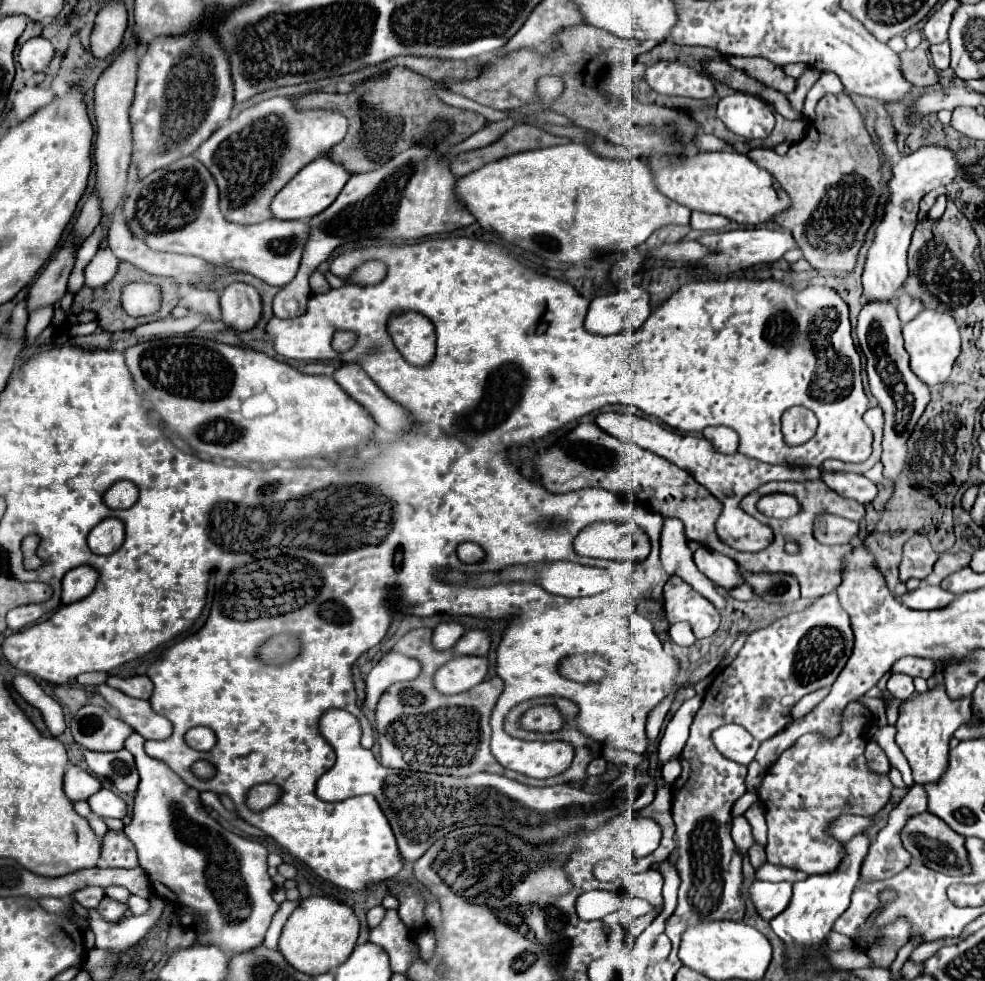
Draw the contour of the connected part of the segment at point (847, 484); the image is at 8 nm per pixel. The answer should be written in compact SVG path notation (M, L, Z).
M821 470L821 480L835 490L841 496L853 498L861 504L873 502L877 494L877 486L865 478L863 474L853 474L853 472L825 472Z

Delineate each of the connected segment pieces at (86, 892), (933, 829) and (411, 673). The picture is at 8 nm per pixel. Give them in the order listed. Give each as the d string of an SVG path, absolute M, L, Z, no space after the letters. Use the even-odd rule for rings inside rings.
M89 886L89 888L77 890L77 892L73 894L73 898L75 898L81 906L85 906L87 910L97 908L97 904L103 900L103 896L105 896L103 888L97 888L97 886Z
M921 812L915 814L907 820L905 828L901 830L901 842L903 846L911 852L913 860L925 864L927 868L941 872L941 874L949 874L949 876L963 876L969 874L969 862L967 862L967 852L965 852L965 838L959 836L957 832L953 832L941 818L933 816L931 812Z
M387 652L369 672L365 680L365 700L363 706L367 710L375 710L379 694L385 692L395 682L403 682L415 679L421 671L421 665L417 660L407 659L401 654Z

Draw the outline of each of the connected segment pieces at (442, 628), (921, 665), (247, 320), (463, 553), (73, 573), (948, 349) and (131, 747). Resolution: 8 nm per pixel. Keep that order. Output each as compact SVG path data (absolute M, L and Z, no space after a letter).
M445 622L439 624L433 630L433 648L435 650L449 650L455 646L455 642L463 636L463 626L457 622Z
M905 656L905 658L899 658L891 672L901 672L901 674L909 674L909 676L923 676L923 678L929 678L935 670L935 662L933 660L927 660L927 658L917 658L917 656Z
M231 282L221 294L221 312L233 330L251 330L261 318L259 292L245 282Z
M463 542L457 546L457 554L461 560L465 562L479 562L483 558L483 550L481 546L473 544L473 542Z
M79 566L79 568L69 570L69 574L65 574L63 578L61 604L71 604L89 596L97 584L97 578L99 574L89 566Z
M923 310L919 316L915 316L911 322L903 326L903 338L905 348L911 356L911 370L919 380L923 380L927 386L935 386L949 378L953 362L961 352L961 338L957 332L957 324L953 324L949 314Z
M133 732L125 740L125 748L135 756L137 770L141 776L139 790L135 794L133 820L125 826L127 838L135 844L139 866L149 874L153 890L157 896L165 898L175 906L191 908L193 914L193 930L197 932L199 946L217 946L227 956L243 954L259 944L263 944L265 932L279 910L279 904L273 900L275 884L267 874L267 848L255 840L241 838L223 826L219 826L213 818L209 818L207 810L199 800L199 792L189 788L165 762L155 760L143 750L145 738Z

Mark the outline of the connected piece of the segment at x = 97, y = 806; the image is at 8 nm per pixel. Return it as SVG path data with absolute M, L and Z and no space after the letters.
M103 788L95 796L91 796L87 800L87 804L91 806L93 814L97 814L101 818L119 818L119 820L123 820L127 816L127 804L113 790L107 790L107 788Z

